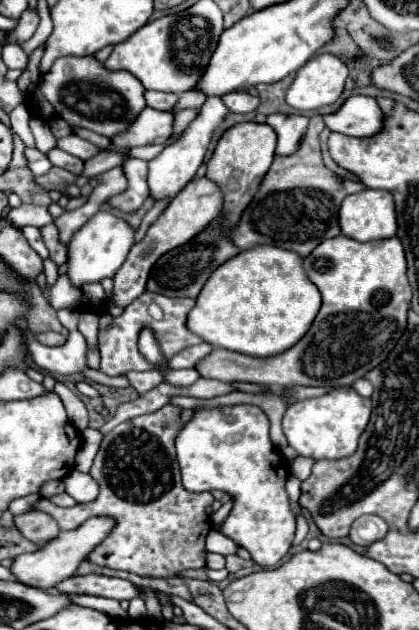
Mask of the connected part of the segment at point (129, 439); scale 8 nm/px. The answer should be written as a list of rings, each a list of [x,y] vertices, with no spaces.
[[[168,403],[154,413],[120,423],[104,435],[90,469],[92,479],[100,485],[98,497],[68,509],[40,498],[36,509],[52,515],[62,531],[76,529],[94,515],[112,515],[116,527],[112,529],[112,535],[92,551],[88,557],[90,563],[152,577],[168,577],[178,575],[184,569],[204,567],[204,539],[212,529],[206,507],[212,505],[214,497],[208,491],[192,493],[184,489],[174,449],[176,435],[192,417],[194,409],[182,409]]]

